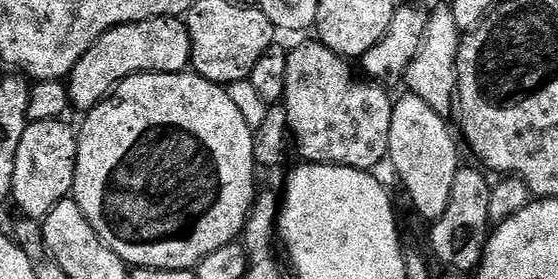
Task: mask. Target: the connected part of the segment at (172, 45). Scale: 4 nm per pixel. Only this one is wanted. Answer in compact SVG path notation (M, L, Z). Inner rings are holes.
M182 18L146 19L114 27L105 32L71 70L66 84L72 108L80 113L89 112L130 75L178 75L188 70L190 61L191 42Z

